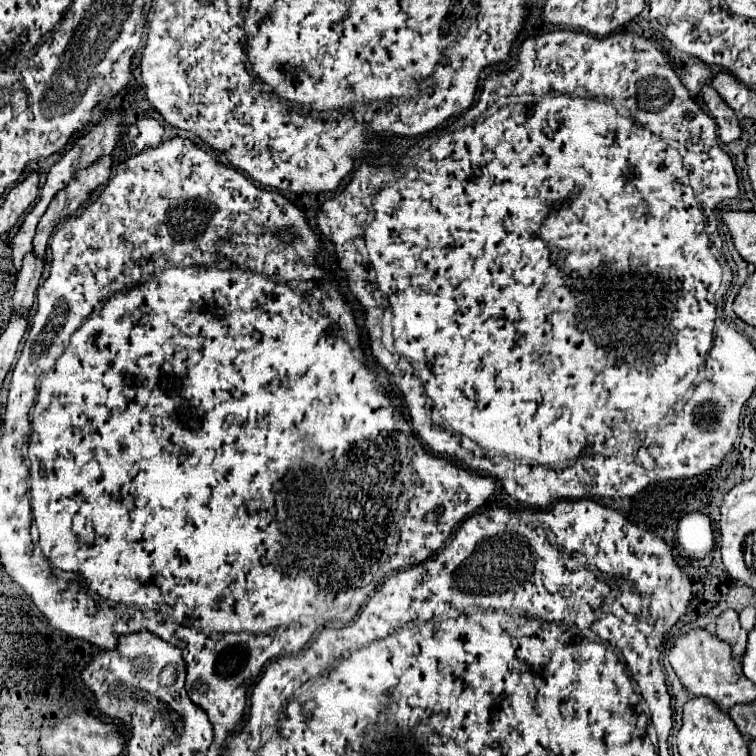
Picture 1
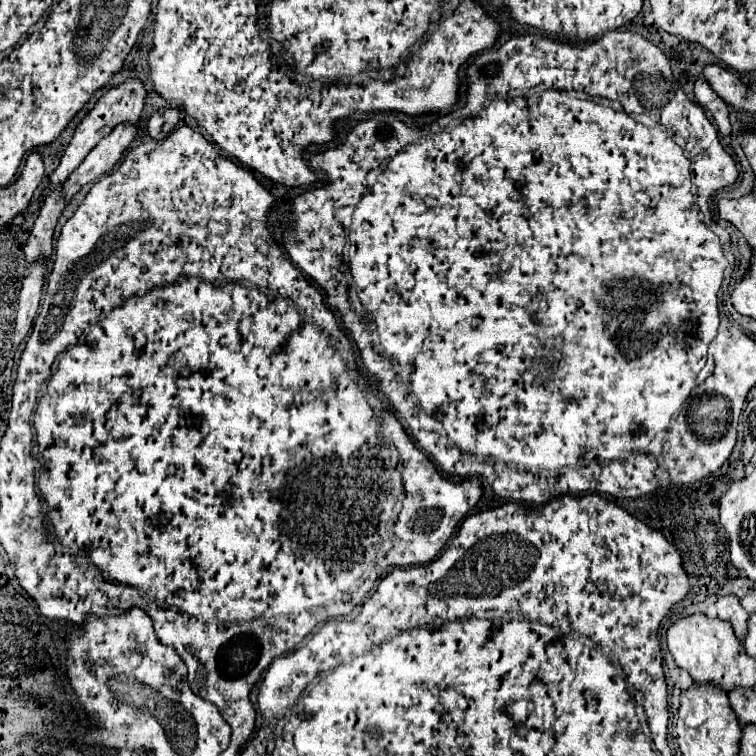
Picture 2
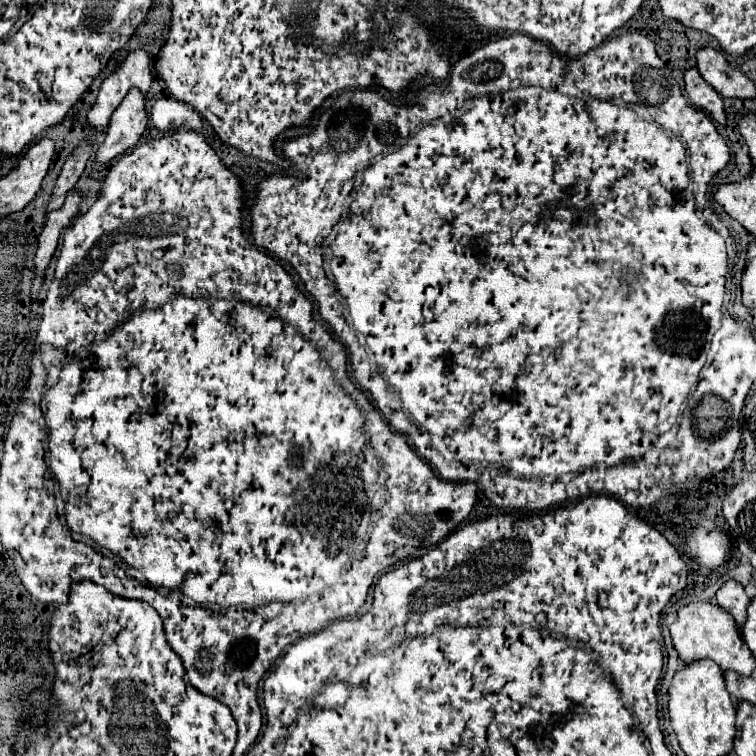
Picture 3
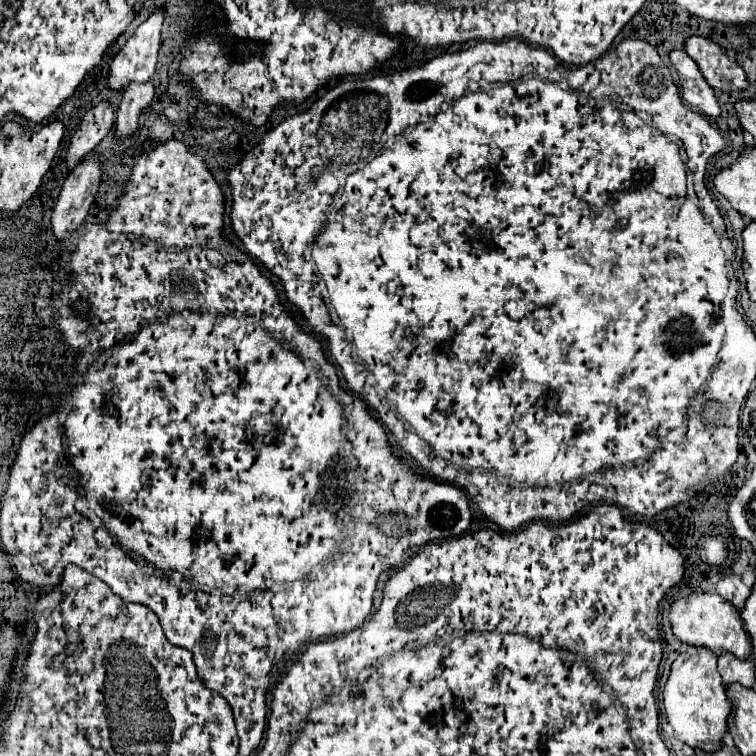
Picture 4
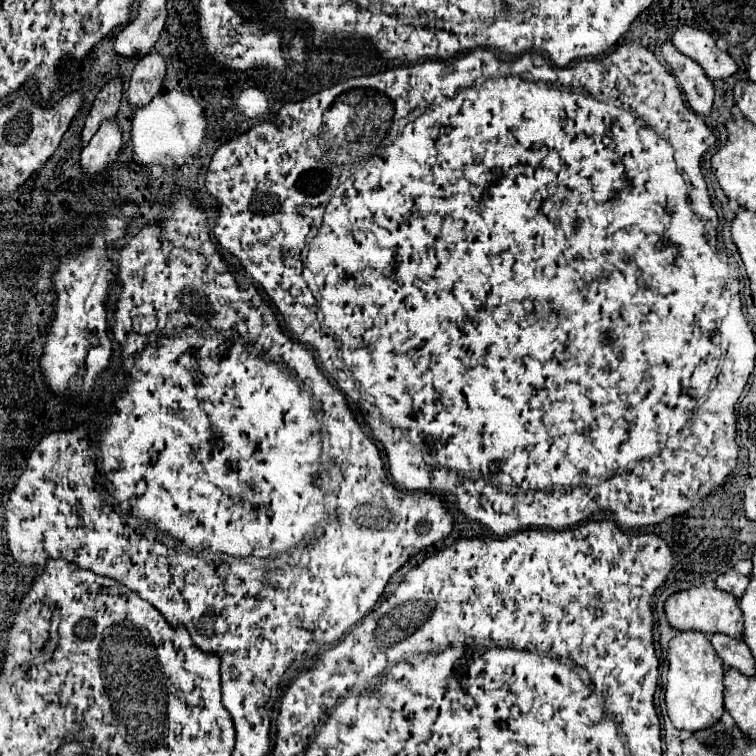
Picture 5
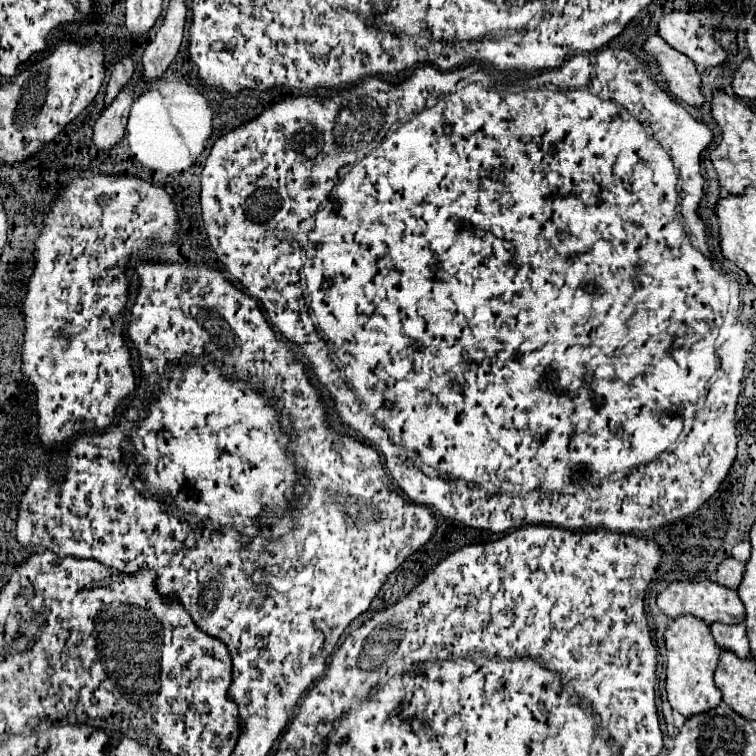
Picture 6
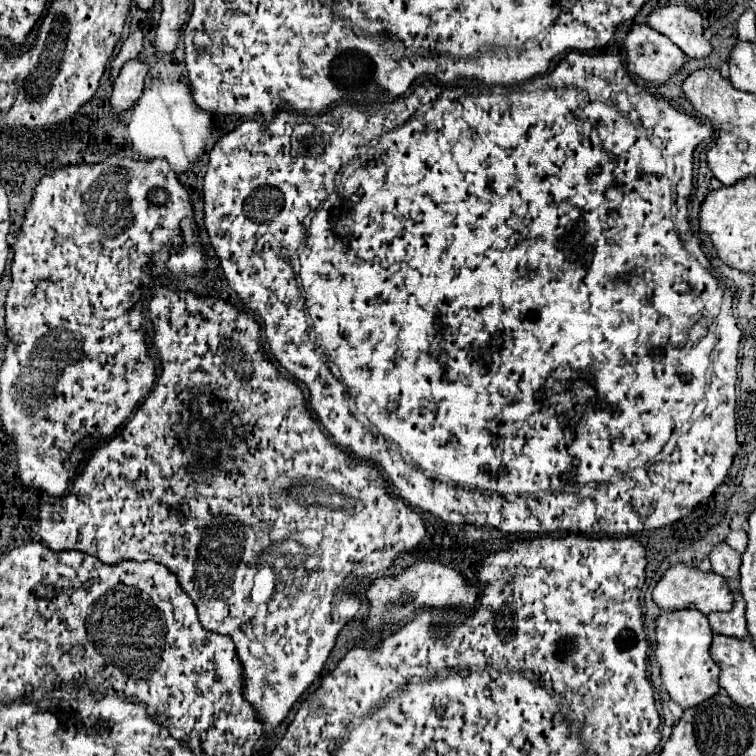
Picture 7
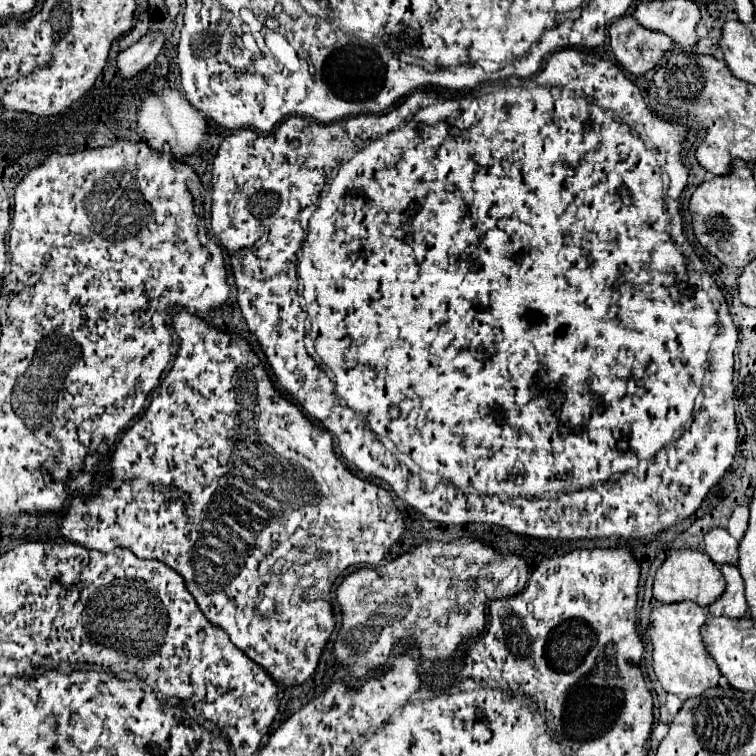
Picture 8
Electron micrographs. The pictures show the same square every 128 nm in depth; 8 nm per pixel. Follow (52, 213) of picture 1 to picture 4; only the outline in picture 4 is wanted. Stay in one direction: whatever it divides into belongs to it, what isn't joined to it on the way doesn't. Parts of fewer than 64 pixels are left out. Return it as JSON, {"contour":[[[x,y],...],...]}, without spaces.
{"contour":[[[148,80],[144,84],[132,82],[124,88],[122,102],[116,110],[116,136],[118,136],[118,140],[122,140],[138,130],[138,118],[140,118],[142,110],[148,108],[152,98],[154,98],[152,80]]]}

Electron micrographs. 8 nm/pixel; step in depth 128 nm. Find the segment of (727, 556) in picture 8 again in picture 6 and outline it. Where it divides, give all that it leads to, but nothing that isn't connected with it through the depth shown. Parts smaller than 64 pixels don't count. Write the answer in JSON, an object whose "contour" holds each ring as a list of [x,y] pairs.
{"contour":[[[734,556],[724,558],[716,568],[716,582],[728,588],[738,588],[742,582],[742,576],[744,576],[744,564]]]}

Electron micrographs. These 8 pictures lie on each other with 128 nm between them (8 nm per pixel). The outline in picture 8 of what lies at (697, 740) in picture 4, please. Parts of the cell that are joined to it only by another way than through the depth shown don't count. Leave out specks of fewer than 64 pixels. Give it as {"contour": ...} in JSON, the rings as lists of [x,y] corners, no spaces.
{"contour":[[[692,602],[658,604],[650,614],[648,634],[654,646],[654,674],[662,688],[670,694],[676,694],[680,700],[700,696],[704,690],[718,686],[720,670],[700,638],[700,626],[704,622],[708,622],[706,610]]]}

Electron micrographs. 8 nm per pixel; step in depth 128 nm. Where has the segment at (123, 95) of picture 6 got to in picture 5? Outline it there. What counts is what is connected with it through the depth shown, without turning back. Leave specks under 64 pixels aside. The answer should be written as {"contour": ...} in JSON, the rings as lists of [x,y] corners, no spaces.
{"contour":[[[104,120],[98,132],[92,136],[88,146],[84,146],[80,164],[86,172],[102,172],[112,160],[116,160],[122,146],[122,128],[116,120]]]}

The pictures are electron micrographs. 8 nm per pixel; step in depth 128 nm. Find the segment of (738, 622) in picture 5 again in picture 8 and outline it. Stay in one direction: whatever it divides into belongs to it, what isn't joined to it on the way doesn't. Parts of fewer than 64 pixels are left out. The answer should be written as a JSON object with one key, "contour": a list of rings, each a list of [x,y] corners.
{"contour":[[[692,548],[674,550],[656,570],[652,592],[654,592],[654,598],[664,604],[692,600],[700,606],[710,606],[724,592],[724,576],[720,568],[710,560],[710,556],[706,556],[704,552],[692,550]]]}

